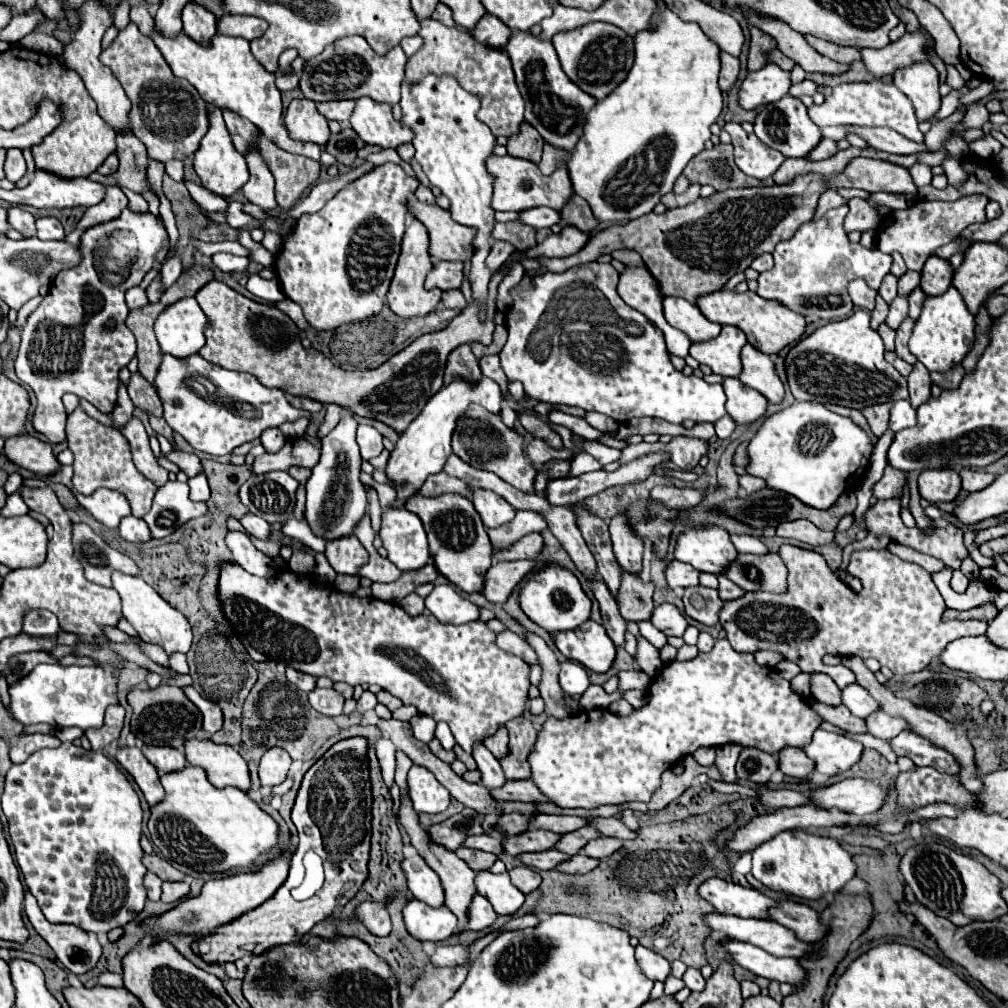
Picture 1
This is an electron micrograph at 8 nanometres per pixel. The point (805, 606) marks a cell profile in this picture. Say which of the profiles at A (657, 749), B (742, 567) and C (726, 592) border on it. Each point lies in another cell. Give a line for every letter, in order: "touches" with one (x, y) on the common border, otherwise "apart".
A: touches (736, 649)
B: touches (786, 580)
C: touches (735, 598)

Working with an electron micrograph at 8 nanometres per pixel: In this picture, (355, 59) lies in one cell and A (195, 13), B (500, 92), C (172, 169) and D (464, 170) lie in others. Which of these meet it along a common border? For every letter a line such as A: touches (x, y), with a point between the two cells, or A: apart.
A: apart
B: touches (405, 67)
C: apart
D: touches (400, 90)

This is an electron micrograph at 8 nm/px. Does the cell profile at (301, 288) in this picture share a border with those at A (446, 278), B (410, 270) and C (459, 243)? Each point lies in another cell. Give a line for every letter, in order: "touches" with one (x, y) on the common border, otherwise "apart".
A: apart
B: touches (395, 264)
C: touches (408, 202)

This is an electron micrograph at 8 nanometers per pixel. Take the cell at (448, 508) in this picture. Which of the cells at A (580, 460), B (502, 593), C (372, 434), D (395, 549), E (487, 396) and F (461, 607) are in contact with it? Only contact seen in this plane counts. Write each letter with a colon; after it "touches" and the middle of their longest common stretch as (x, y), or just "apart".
A: apart
B: touches (485, 576)
C: apart
D: touches (423, 529)
E: touches (409, 498)
F: touches (457, 588)

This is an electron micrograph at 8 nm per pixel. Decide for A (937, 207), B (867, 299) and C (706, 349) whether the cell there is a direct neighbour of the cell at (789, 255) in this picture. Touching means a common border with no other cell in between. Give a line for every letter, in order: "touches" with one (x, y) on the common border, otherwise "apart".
A: touches (883, 252)
B: touches (864, 280)
C: apart

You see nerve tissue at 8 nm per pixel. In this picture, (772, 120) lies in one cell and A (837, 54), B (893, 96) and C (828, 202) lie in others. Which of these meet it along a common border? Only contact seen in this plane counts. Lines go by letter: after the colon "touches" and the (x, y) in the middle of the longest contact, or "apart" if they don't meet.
A: apart
B: touches (811, 120)
C: apart

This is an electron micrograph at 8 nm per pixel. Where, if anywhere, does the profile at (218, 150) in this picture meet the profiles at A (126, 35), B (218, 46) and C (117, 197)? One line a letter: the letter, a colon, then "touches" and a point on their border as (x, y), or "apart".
A: touches (205, 132)
B: touches (217, 107)
C: apart

